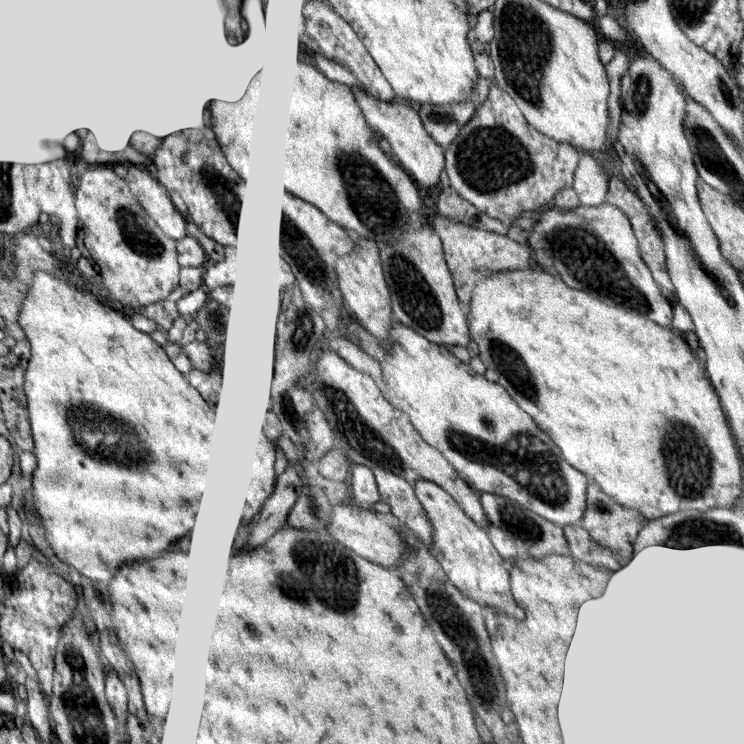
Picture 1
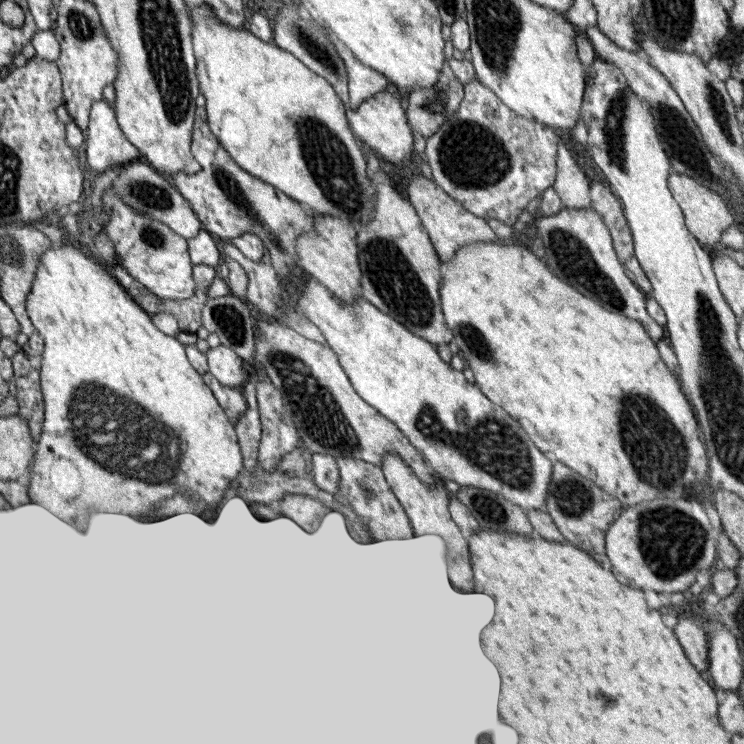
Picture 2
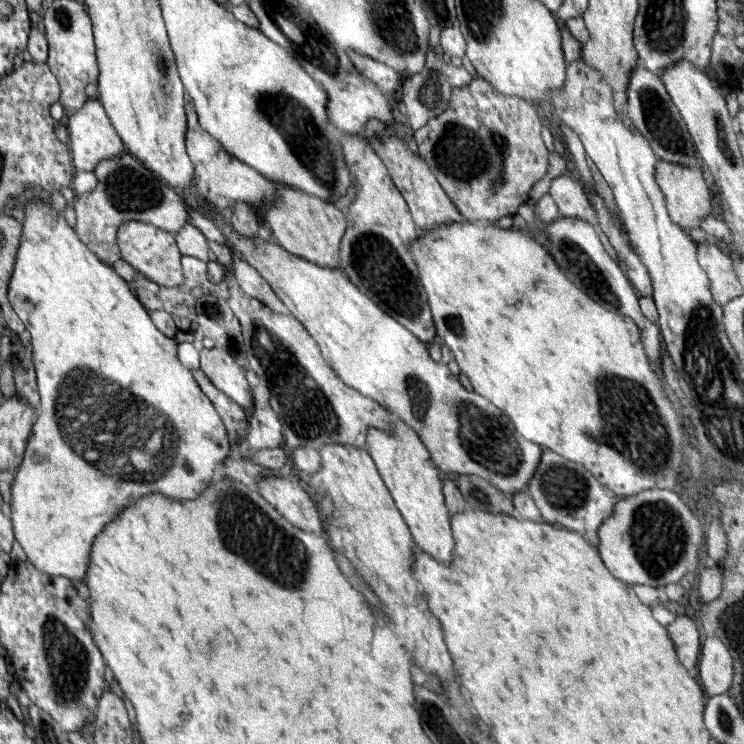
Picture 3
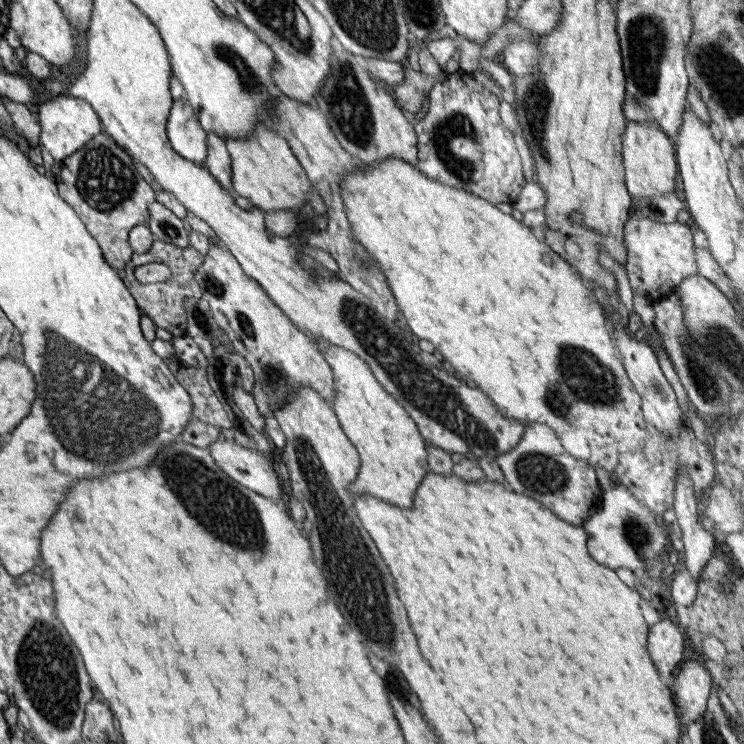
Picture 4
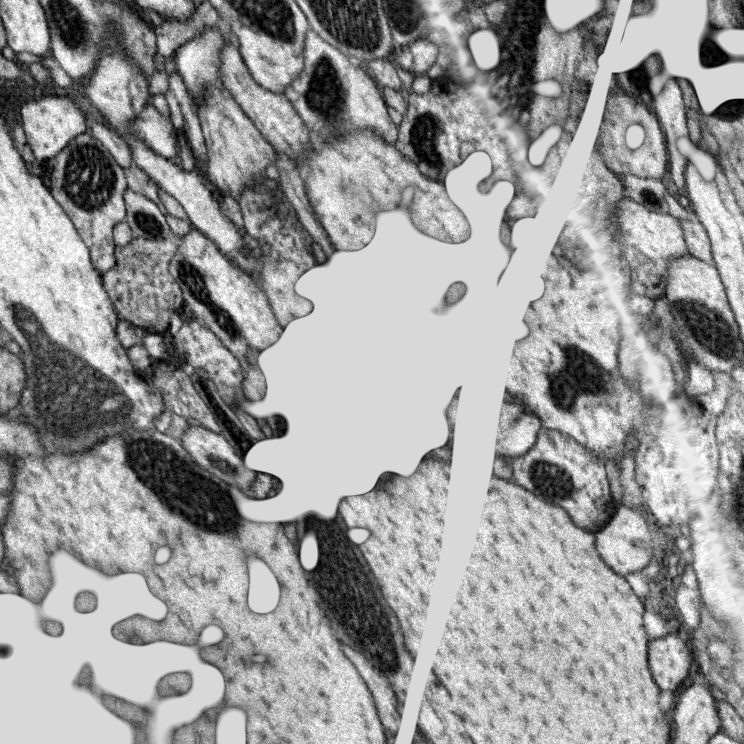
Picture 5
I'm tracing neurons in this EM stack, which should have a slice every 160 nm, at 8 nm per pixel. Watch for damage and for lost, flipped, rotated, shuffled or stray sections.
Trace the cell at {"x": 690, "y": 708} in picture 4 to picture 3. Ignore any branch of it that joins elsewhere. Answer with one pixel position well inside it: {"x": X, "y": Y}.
{"x": 716, "y": 666}

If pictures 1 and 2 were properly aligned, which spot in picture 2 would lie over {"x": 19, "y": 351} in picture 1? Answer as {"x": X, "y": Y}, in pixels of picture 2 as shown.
{"x": 46, "y": 355}

